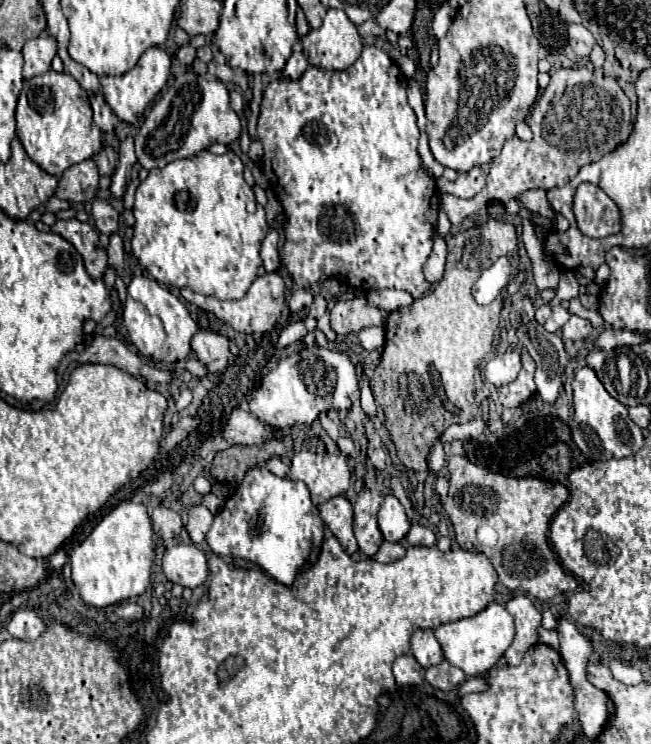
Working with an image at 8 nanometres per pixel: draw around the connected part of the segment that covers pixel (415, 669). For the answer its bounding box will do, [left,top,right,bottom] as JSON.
[393,654,423,686]

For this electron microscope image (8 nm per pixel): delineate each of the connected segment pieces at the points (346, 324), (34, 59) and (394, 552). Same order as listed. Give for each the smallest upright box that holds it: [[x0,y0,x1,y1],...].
[[331,296,389,336],[23,34,57,80],[375,542,405,562]]

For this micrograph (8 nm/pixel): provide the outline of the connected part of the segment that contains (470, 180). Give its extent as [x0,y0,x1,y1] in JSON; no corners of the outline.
[437,168,485,198]

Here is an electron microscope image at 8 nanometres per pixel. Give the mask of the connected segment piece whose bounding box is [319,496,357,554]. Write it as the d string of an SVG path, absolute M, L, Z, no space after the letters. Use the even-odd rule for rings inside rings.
M335 496L319 506L325 526L335 534L347 554L357 552L357 540L353 536L353 506L345 496Z

